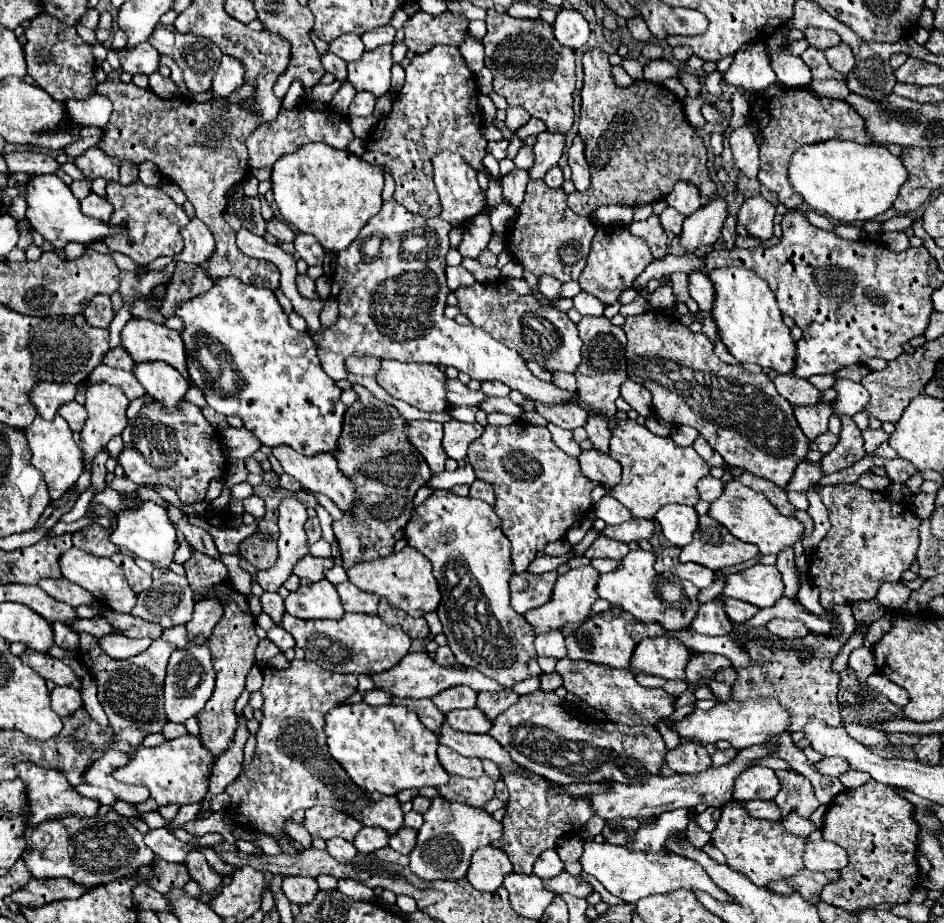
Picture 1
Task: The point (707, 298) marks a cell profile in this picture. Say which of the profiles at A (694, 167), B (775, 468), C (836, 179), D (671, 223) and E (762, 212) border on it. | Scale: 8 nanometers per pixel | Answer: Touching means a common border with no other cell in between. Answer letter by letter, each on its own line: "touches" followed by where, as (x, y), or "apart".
A: apart
B: apart
C: apart
D: apart
E: apart

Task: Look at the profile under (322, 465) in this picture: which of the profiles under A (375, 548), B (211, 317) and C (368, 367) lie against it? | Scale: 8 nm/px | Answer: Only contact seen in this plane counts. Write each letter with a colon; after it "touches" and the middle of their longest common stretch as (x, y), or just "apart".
A: touches (347, 478)
B: touches (300, 452)
C: apart

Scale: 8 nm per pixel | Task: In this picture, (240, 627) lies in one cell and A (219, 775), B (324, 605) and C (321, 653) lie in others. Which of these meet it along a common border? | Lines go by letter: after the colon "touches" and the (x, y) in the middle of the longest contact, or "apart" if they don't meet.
A: touches (231, 738)
B: apart
C: apart

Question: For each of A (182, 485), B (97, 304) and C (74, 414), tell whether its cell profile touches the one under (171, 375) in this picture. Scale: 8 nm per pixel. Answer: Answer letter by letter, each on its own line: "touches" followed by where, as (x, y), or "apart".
A: touches (164, 406)
B: apart
C: apart

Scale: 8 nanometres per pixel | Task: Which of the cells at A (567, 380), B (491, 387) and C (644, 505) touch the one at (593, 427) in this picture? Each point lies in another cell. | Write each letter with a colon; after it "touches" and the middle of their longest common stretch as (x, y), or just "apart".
A: apart
B: apart
C: touches (609, 440)

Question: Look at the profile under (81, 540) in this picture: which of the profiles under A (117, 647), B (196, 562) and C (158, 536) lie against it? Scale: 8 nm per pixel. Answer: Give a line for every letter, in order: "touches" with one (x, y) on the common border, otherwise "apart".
A: apart
B: apart
C: touches (113, 542)

